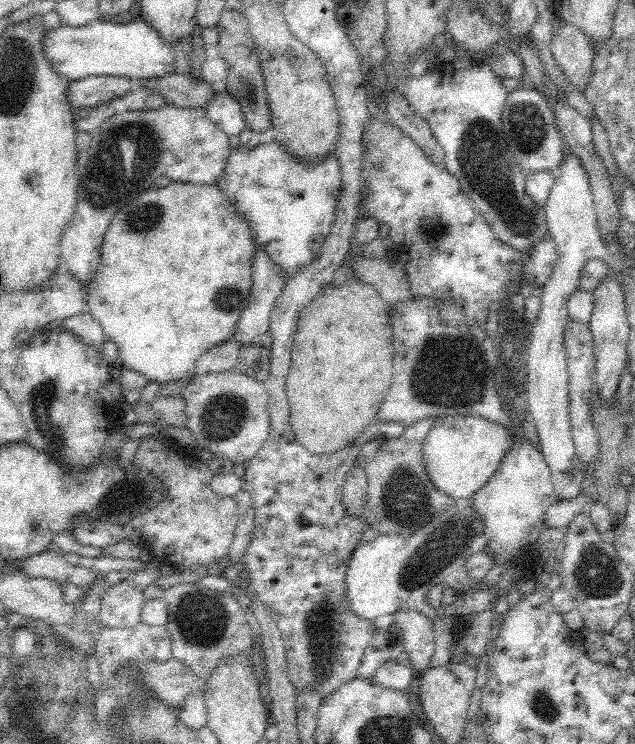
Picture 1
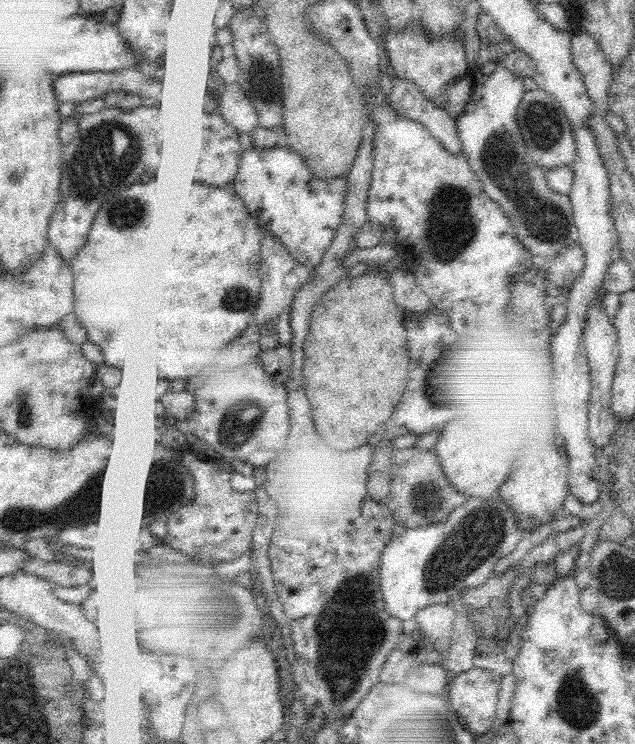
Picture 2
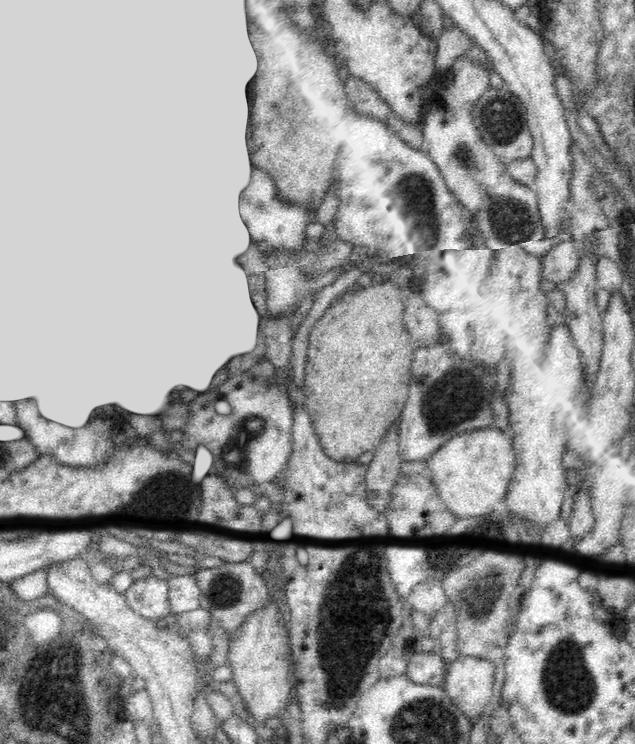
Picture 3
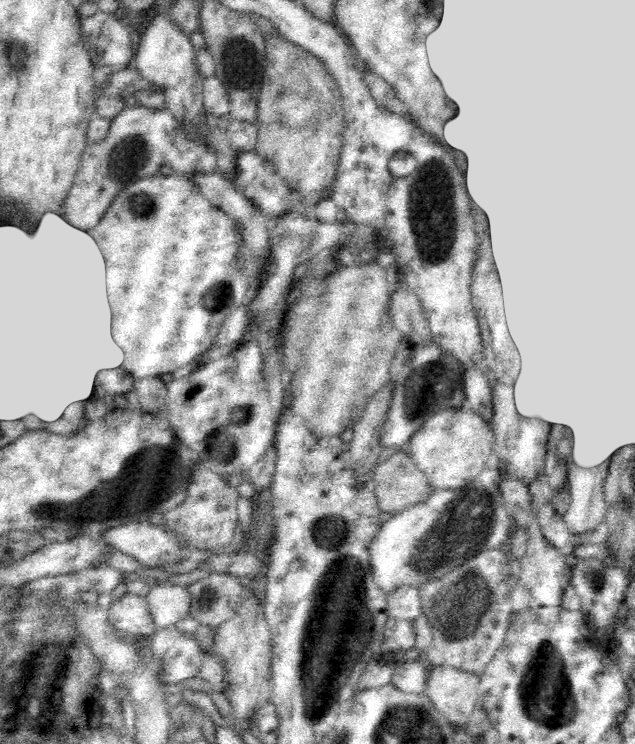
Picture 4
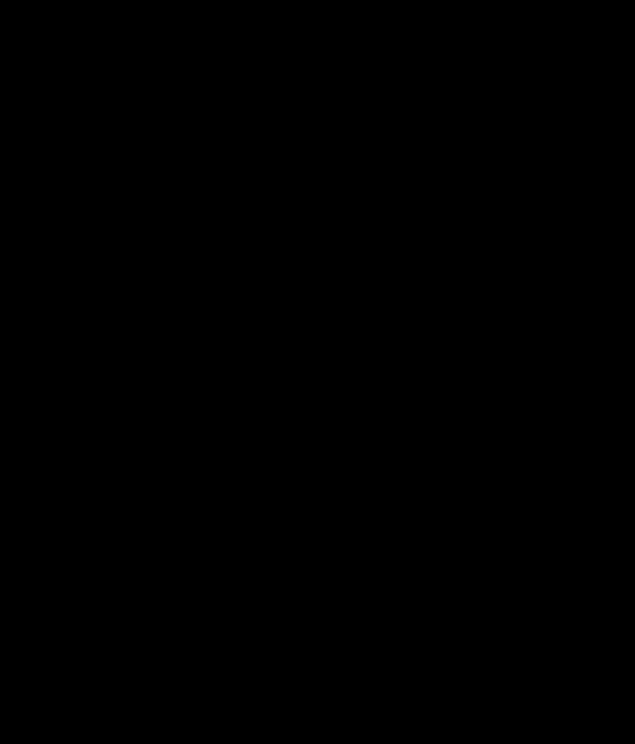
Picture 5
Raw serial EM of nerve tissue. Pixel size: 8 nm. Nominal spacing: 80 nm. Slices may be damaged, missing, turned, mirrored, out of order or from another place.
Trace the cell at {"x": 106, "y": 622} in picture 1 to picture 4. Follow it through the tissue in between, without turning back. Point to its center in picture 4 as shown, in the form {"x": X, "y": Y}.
{"x": 129, "y": 613}

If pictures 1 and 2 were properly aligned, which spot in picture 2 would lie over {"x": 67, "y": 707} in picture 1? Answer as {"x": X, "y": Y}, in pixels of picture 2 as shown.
{"x": 50, "y": 706}

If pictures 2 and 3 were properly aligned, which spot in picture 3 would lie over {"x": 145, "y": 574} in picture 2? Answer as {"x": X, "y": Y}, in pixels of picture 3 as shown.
{"x": 149, "y": 558}

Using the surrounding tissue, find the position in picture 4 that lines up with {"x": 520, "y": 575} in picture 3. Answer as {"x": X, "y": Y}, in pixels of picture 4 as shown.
{"x": 499, "y": 594}

